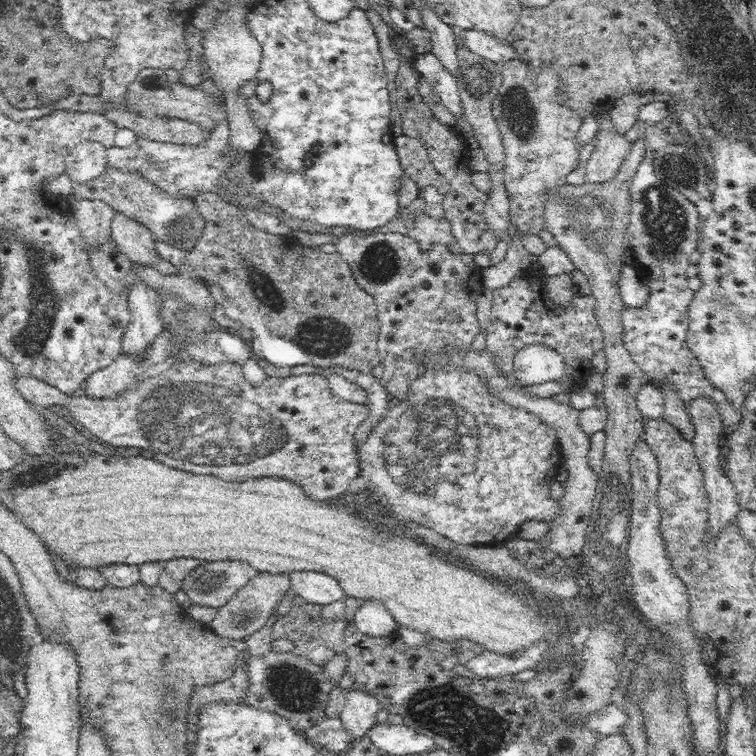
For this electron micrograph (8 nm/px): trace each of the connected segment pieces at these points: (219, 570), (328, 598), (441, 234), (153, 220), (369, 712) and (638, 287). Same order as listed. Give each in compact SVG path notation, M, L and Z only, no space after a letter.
M241 560L204 561L184 578L181 590L188 594L192 603L219 609L234 596L236 591L240 591L250 582L257 573L258 571L245 560L244 562Z
M292 571L289 573L291 591L312 604L330 604L345 596L340 582L320 571Z
M418 196L410 205L400 208L396 216L388 224L381 227L381 231L412 237L423 247L440 243L452 248L455 242L449 221L446 218L434 220L425 215L423 208L424 199L422 196Z
M108 165L98 178L75 186L72 194L76 198L98 199L109 204L116 212L146 225L155 241L161 240L182 250L190 250L203 229L203 220L195 210L193 199L176 197L174 193L158 188L138 171L126 171Z
M351 688L346 694L346 706L339 717L344 723L344 729L352 734L352 744L360 742L367 736L369 730L376 724L376 713L381 708L374 694L365 693Z
M622 264L618 286L621 300L626 307L641 308L650 297L650 287L637 269L637 266Z

